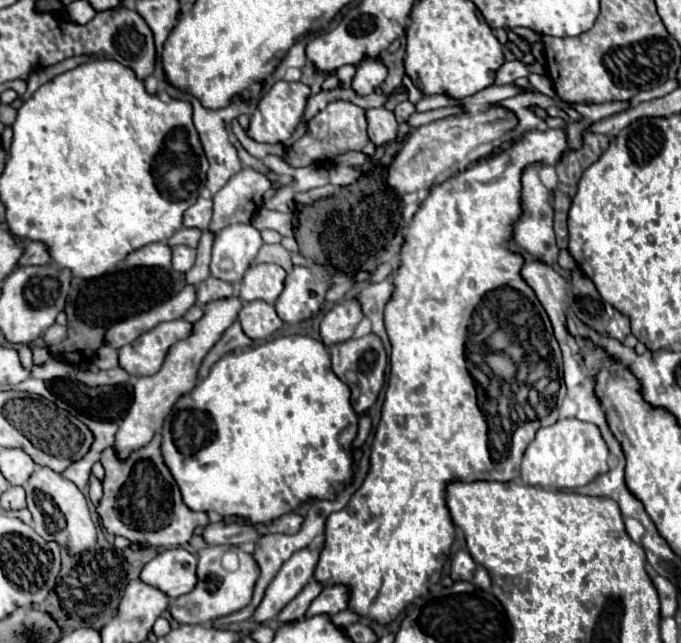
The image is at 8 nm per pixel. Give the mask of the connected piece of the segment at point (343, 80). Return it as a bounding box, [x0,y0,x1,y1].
[336,65,355,89]

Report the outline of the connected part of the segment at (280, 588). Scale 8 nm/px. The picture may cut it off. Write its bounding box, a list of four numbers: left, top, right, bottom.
[254,547,322,623]

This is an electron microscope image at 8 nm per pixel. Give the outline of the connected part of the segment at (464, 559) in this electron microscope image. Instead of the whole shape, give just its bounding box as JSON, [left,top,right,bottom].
[450,551,476,581]

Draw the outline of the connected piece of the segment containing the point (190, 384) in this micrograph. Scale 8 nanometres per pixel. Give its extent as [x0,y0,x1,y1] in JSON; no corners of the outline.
[116,295,242,457]

